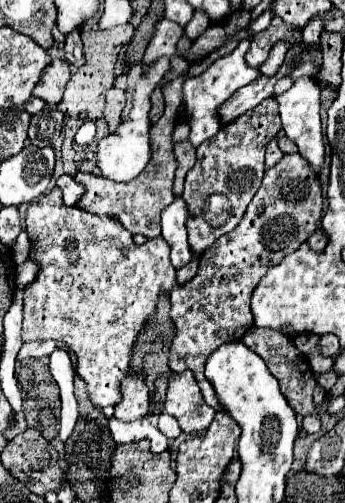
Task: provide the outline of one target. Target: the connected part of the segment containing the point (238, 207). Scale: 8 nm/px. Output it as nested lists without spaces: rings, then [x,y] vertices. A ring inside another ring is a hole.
[[[271,96],[271,98],[263,100],[259,106],[255,106],[253,110],[245,112],[241,118],[237,118],[229,124],[223,124],[219,134],[205,140],[197,148],[197,162],[187,172],[185,188],[183,188],[183,194],[181,194],[181,198],[189,206],[187,230],[189,230],[189,244],[191,244],[193,252],[201,254],[217,238],[231,232],[241,222],[241,218],[247,210],[247,204],[251,202],[251,198],[255,196],[255,192],[259,190],[261,180],[263,180],[265,146],[269,144],[271,138],[277,136],[279,130],[281,130],[281,118],[277,114],[277,100]],[[211,194],[223,194],[231,202],[231,218],[221,228],[209,226],[203,218],[203,204]]]

